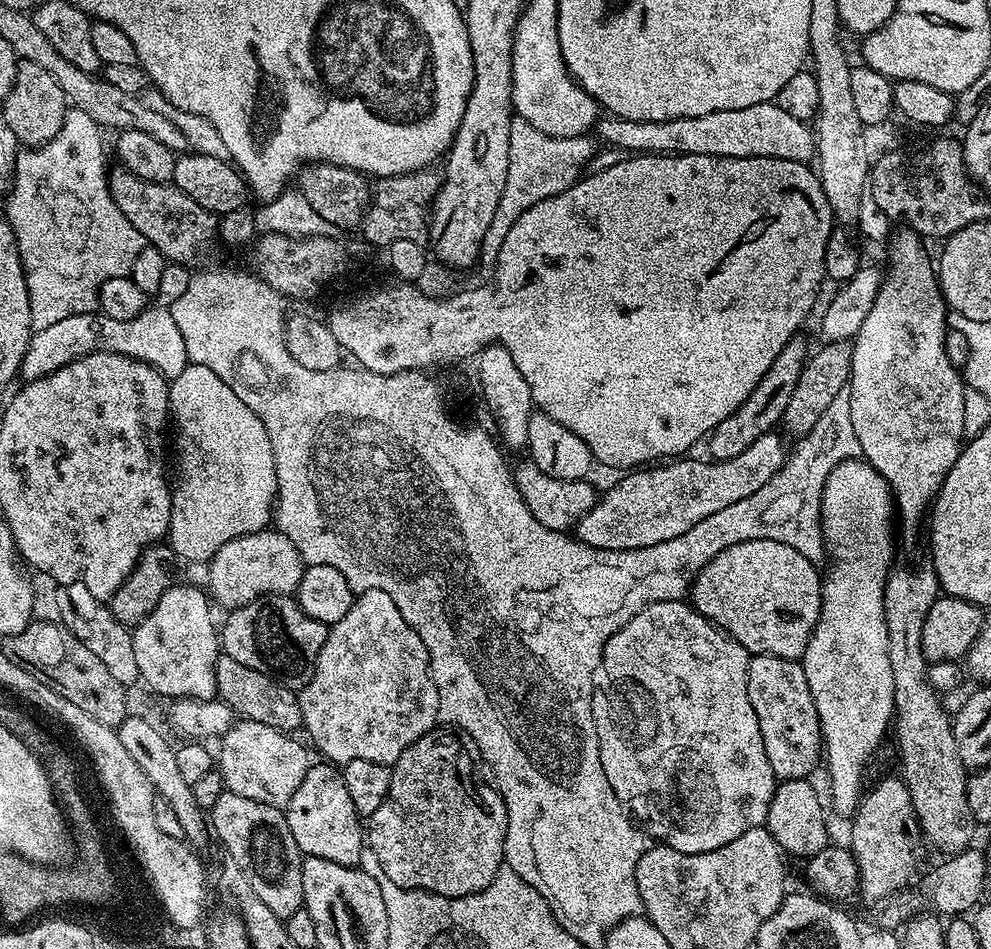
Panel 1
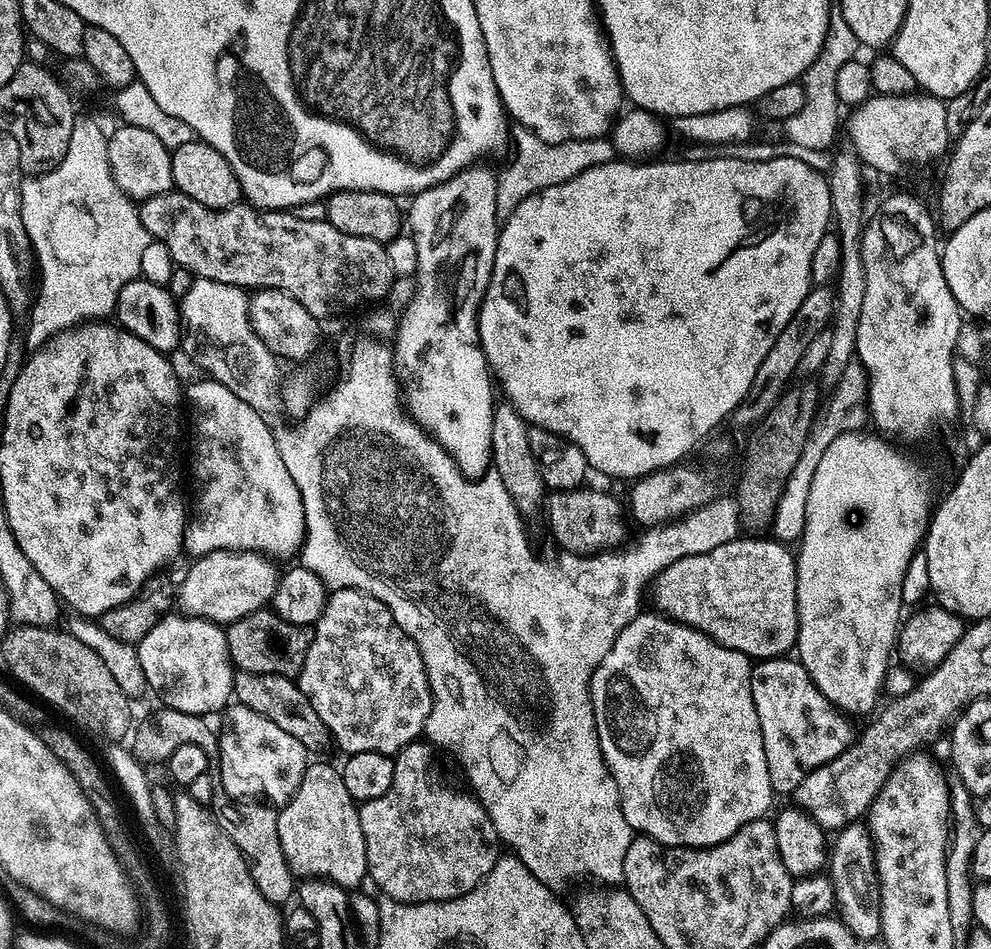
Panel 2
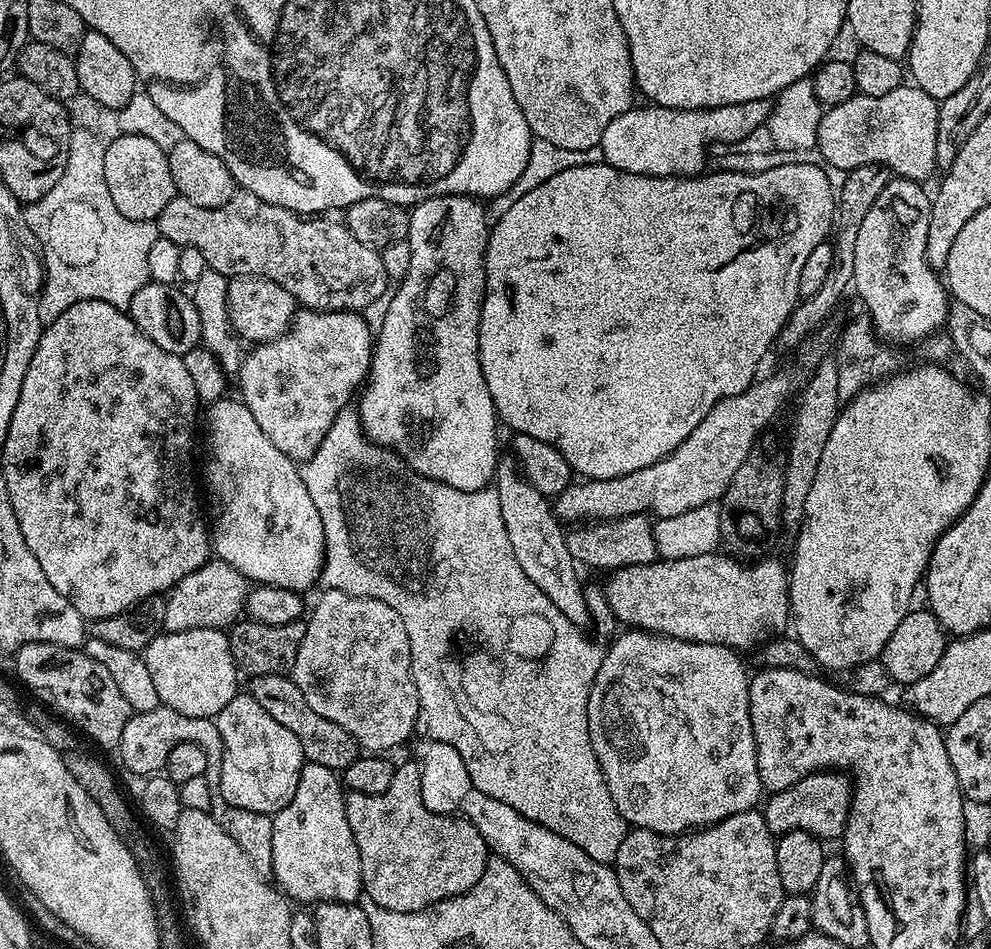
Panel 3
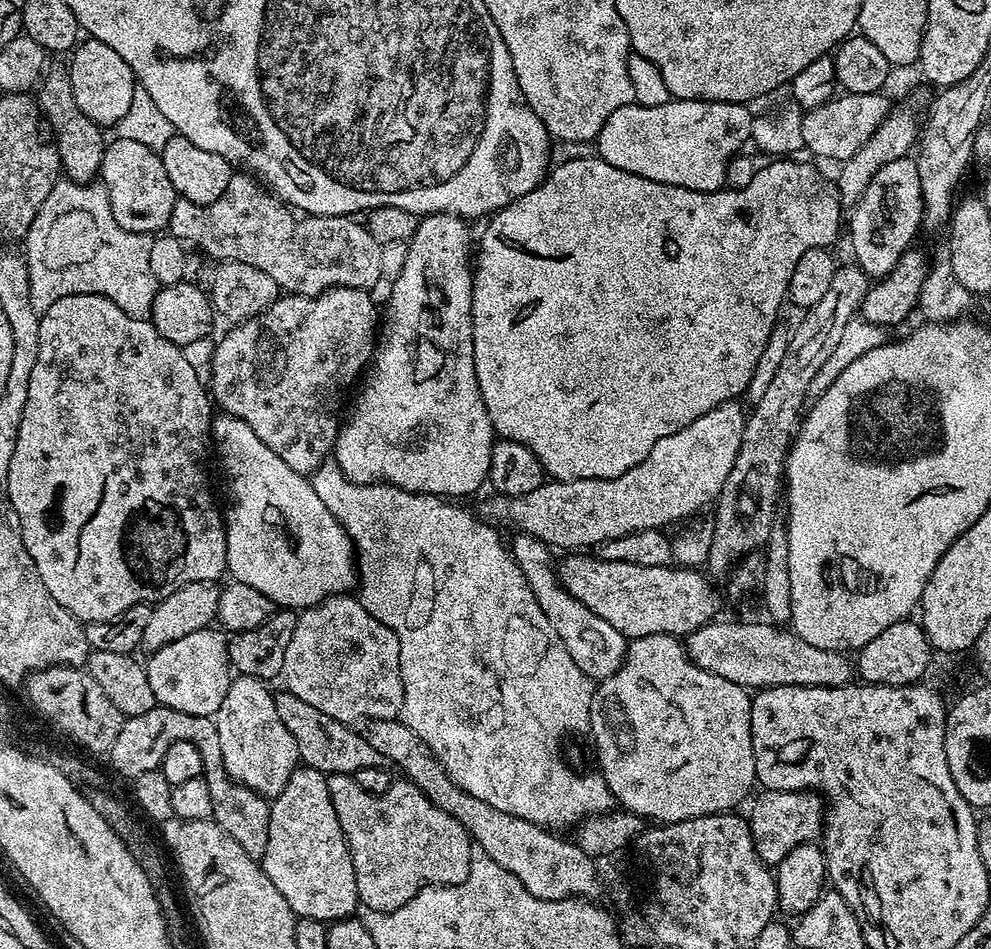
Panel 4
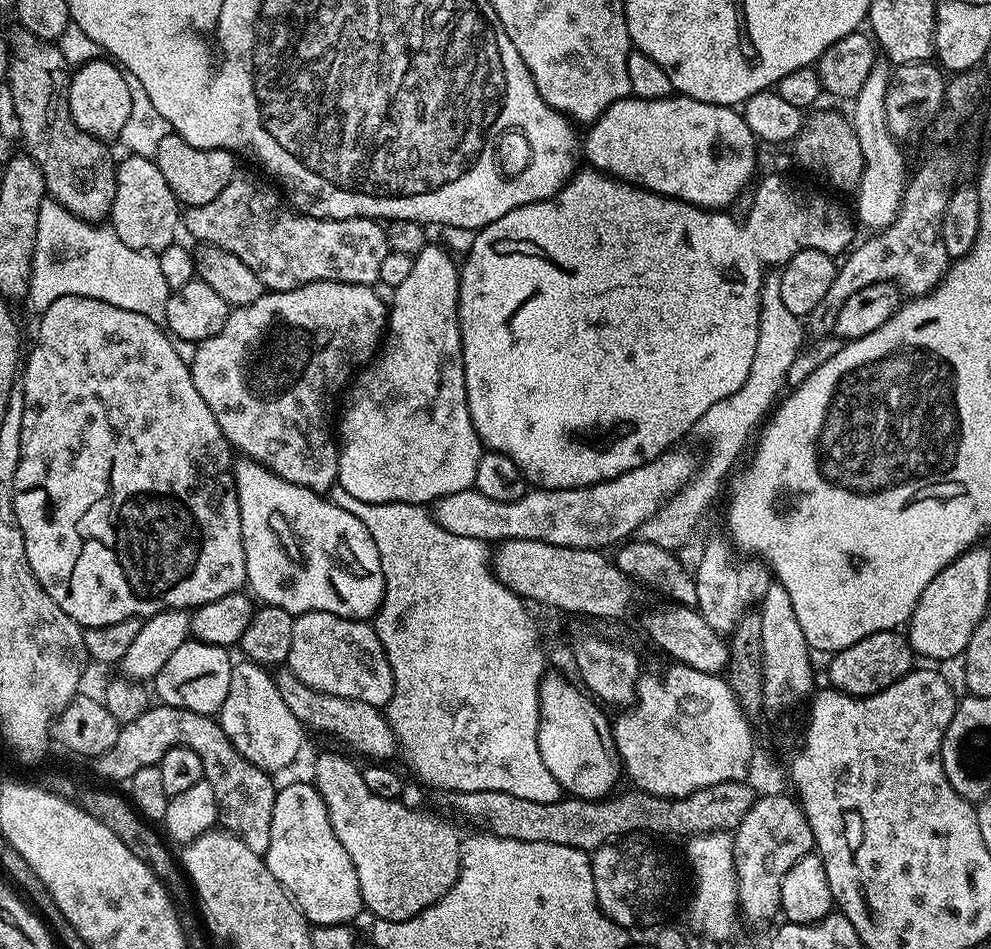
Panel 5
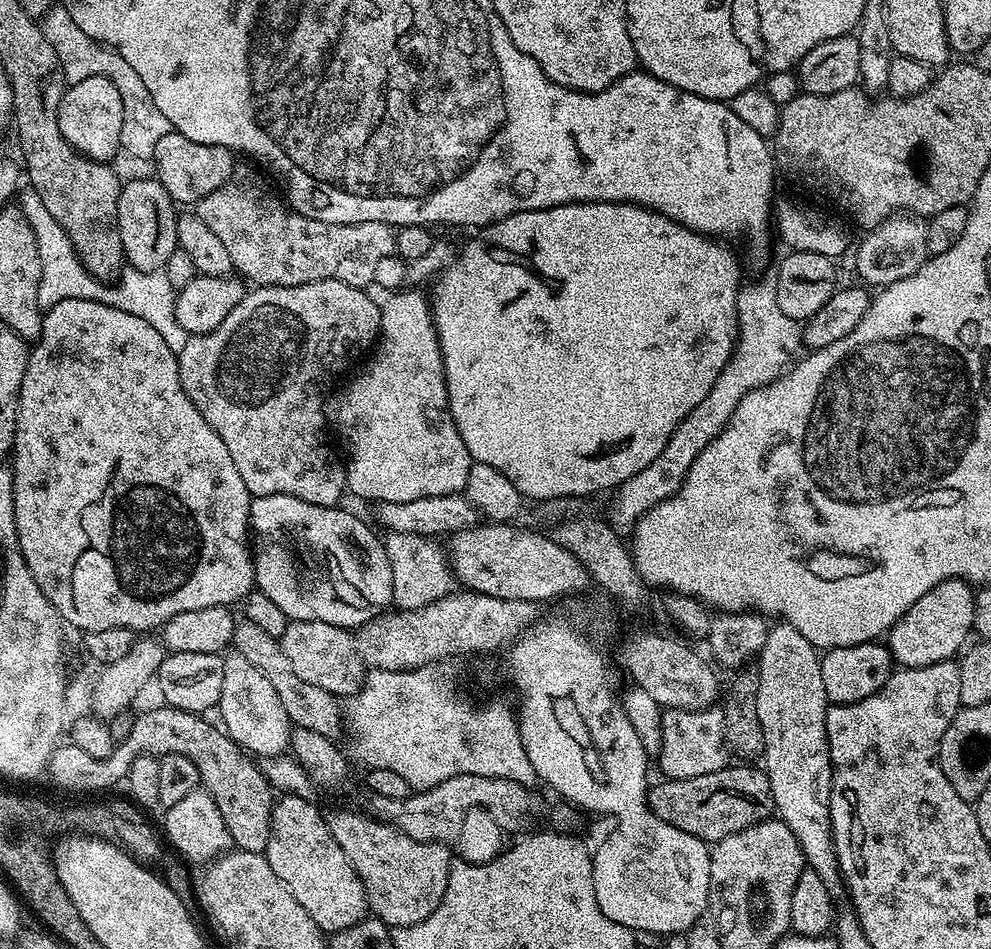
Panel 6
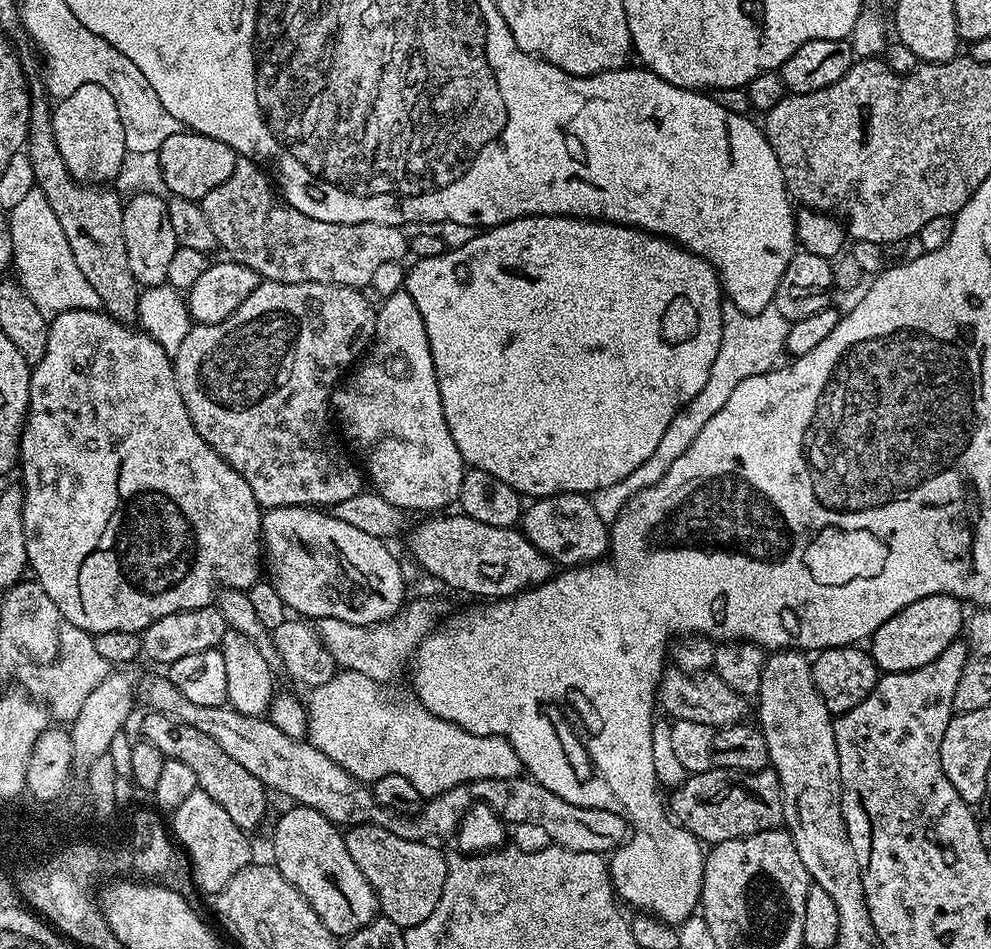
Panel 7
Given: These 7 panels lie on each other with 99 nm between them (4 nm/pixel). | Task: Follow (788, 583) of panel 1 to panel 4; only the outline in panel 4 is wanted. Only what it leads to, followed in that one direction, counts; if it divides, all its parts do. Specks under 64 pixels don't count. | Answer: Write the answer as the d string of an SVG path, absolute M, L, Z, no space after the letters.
M596 554L565 556L564 565L558 568L565 590L625 638L637 640L650 634L685 638L717 619L720 600L703 571L683 566L634 566L634 562L602 560Z

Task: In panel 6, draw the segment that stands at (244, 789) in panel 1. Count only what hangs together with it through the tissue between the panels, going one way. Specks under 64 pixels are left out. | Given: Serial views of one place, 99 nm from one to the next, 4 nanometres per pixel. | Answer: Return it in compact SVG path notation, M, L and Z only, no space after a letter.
M239 650L229 651L223 661L222 694L218 713L224 719L224 731L231 736L234 743L257 757L285 755L290 748L293 725L286 710L282 710L282 702L278 702L278 694L274 694L274 686L270 686L270 681L247 658L242 658Z

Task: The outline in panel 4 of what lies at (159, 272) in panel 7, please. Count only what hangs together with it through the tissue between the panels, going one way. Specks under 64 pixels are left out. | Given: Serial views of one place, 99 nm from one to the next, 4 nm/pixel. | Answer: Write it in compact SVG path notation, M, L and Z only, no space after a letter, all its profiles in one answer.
M116 138L105 147L99 179L108 190L110 210L114 214L114 222L127 232L146 232L160 234L167 229L170 222L170 210L174 210L174 202L178 199L174 190L174 182L166 175L166 166L162 166L159 151L150 146L142 146L142 142L130 142L130 138Z

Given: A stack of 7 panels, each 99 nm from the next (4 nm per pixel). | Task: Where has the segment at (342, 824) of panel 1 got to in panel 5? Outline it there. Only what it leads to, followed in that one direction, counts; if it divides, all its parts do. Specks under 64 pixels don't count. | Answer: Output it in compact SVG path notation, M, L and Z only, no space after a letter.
M288 784L277 791L274 798L274 814L270 818L270 846L265 850L263 858L270 874L274 874L276 881L292 897L309 925L348 924L362 912L364 903L358 886L358 870L354 870L350 854L346 854L342 842L338 842L338 834L334 834L334 826L330 826L326 802L322 794L318 794L315 784Z

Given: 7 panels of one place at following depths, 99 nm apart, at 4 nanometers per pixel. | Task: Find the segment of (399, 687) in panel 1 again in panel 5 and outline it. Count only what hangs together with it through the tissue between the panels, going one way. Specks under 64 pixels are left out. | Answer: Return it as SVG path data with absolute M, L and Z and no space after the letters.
M301 612L295 617L286 668L314 690L367 704L387 705L394 690L388 655L384 653L375 627L338 614Z

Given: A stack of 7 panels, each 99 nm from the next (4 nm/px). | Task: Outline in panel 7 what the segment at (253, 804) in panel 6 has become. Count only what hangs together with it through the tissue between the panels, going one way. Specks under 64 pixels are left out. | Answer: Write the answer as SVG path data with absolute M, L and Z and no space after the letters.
M149 711L147 715L148 717L140 724L139 735L158 746L158 750L162 750L167 759L186 762L186 766L194 770L197 789L210 794L210 798L214 798L214 802L218 802L218 806L222 806L222 810L230 814L230 819L239 828L251 830L258 827L260 819L264 816L266 795L266 789L258 782L258 778L254 778L254 774L246 770L246 766L234 762L234 758L230 758L230 754L226 754L226 750L222 750L222 746L218 746L218 742L214 742L210 734L202 734L202 730L194 730L194 726L186 726L182 722L171 720L161 712Z

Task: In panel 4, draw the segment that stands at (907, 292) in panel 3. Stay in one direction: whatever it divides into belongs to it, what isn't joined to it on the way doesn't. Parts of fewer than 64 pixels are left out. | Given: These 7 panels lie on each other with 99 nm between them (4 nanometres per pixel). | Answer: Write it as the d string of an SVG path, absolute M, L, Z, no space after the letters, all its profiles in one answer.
M904 157L888 162L886 166L878 170L873 182L866 188L865 194L851 211L850 216L850 240L852 250L856 257L855 263L863 269L870 278L883 278L893 270L900 261L902 253L906 252L917 230L923 225L924 199L921 198L921 182L919 181L918 166L915 159Z

